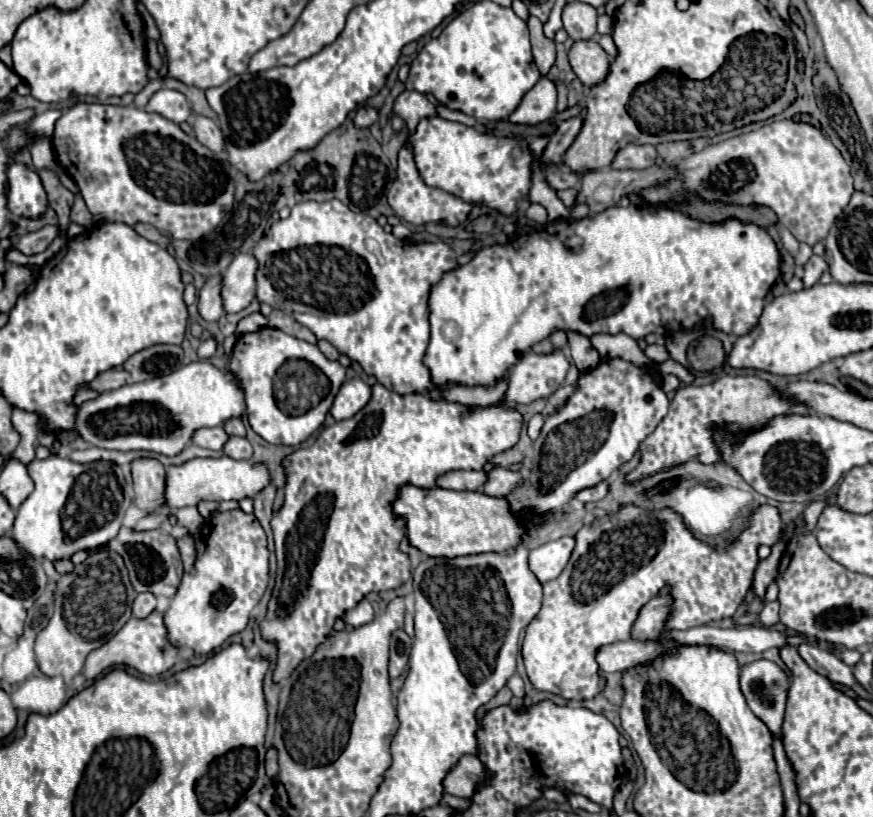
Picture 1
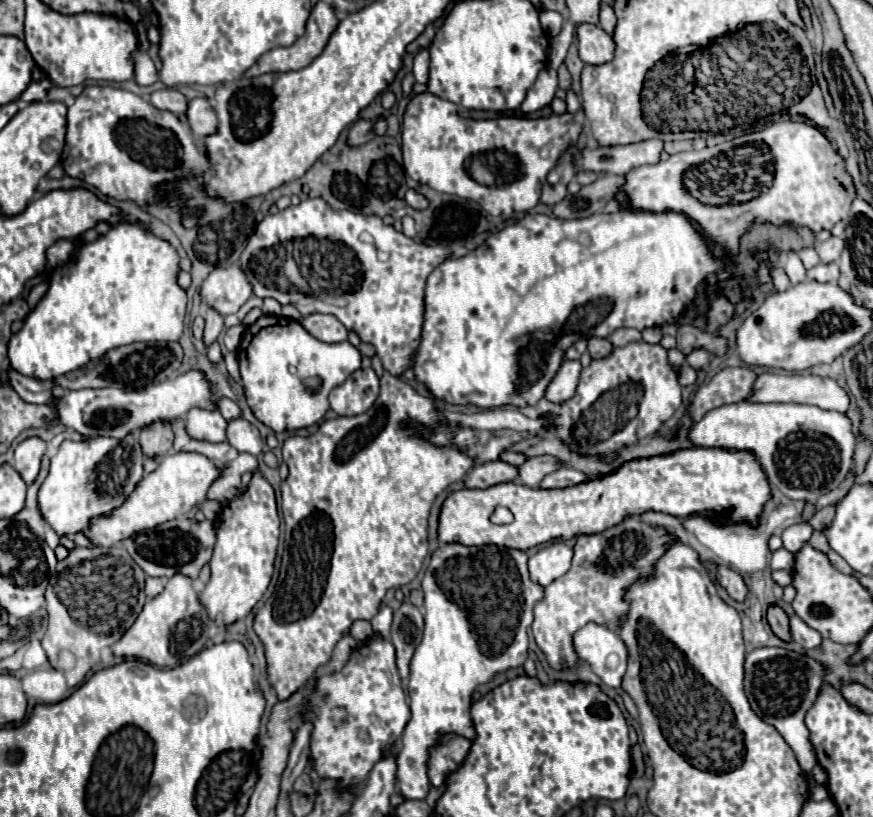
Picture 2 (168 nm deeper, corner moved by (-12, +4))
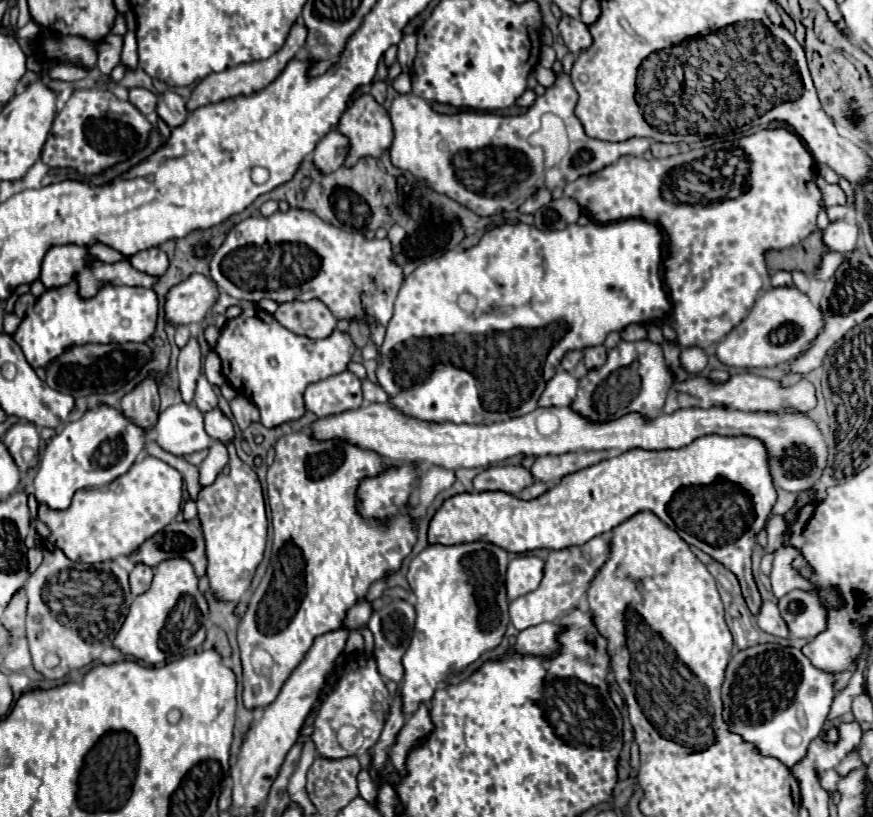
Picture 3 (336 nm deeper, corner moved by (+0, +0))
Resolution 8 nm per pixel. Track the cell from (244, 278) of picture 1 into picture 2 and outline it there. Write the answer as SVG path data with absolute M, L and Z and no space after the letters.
M232 264L232 268L214 268L200 286L202 302L222 316L234 314L250 296L252 286L244 280L244 272Z

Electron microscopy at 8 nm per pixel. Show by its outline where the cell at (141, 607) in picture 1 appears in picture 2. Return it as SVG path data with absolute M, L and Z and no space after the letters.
M152 576L146 578L146 596L148 598L160 594L162 588L164 588L164 578L152 578Z

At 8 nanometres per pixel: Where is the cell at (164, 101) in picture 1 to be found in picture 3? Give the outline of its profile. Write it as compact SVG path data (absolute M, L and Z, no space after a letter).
M132 88L130 90L130 102L142 112L142 114L152 114L158 104L158 96L150 90L144 88Z

